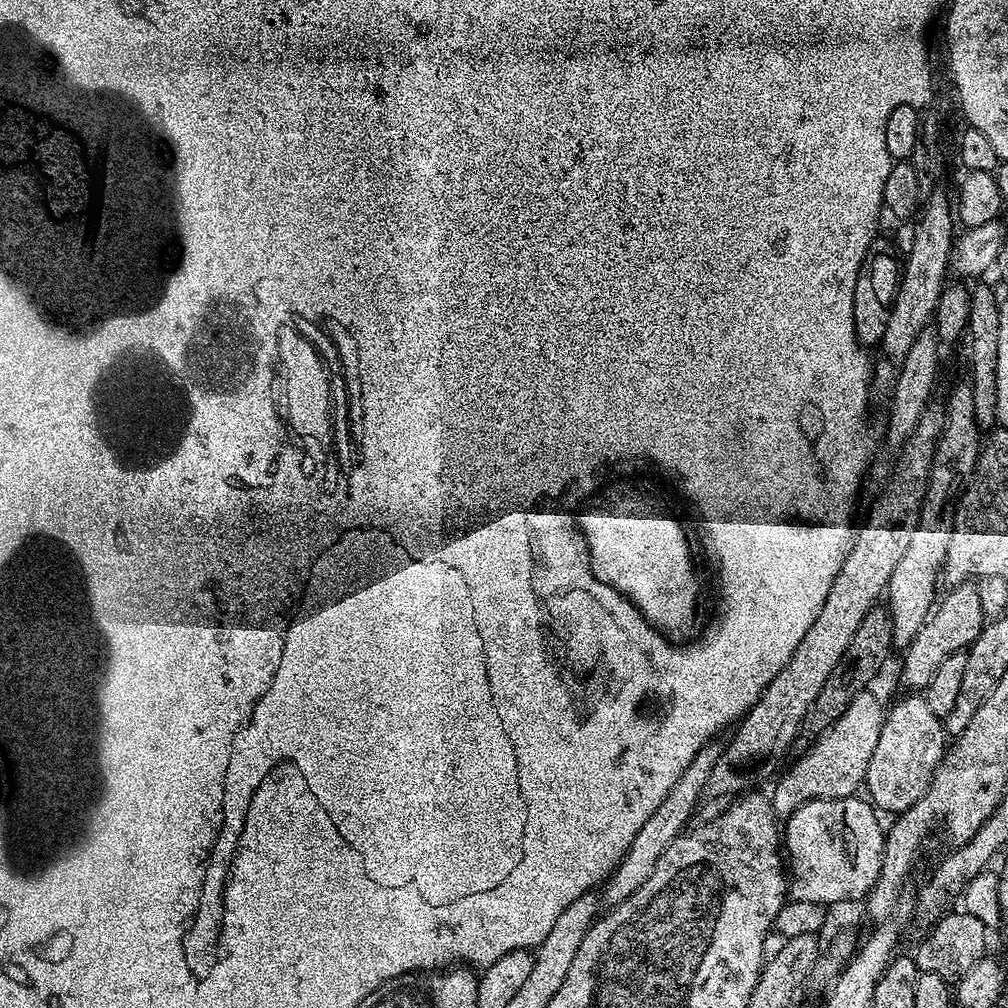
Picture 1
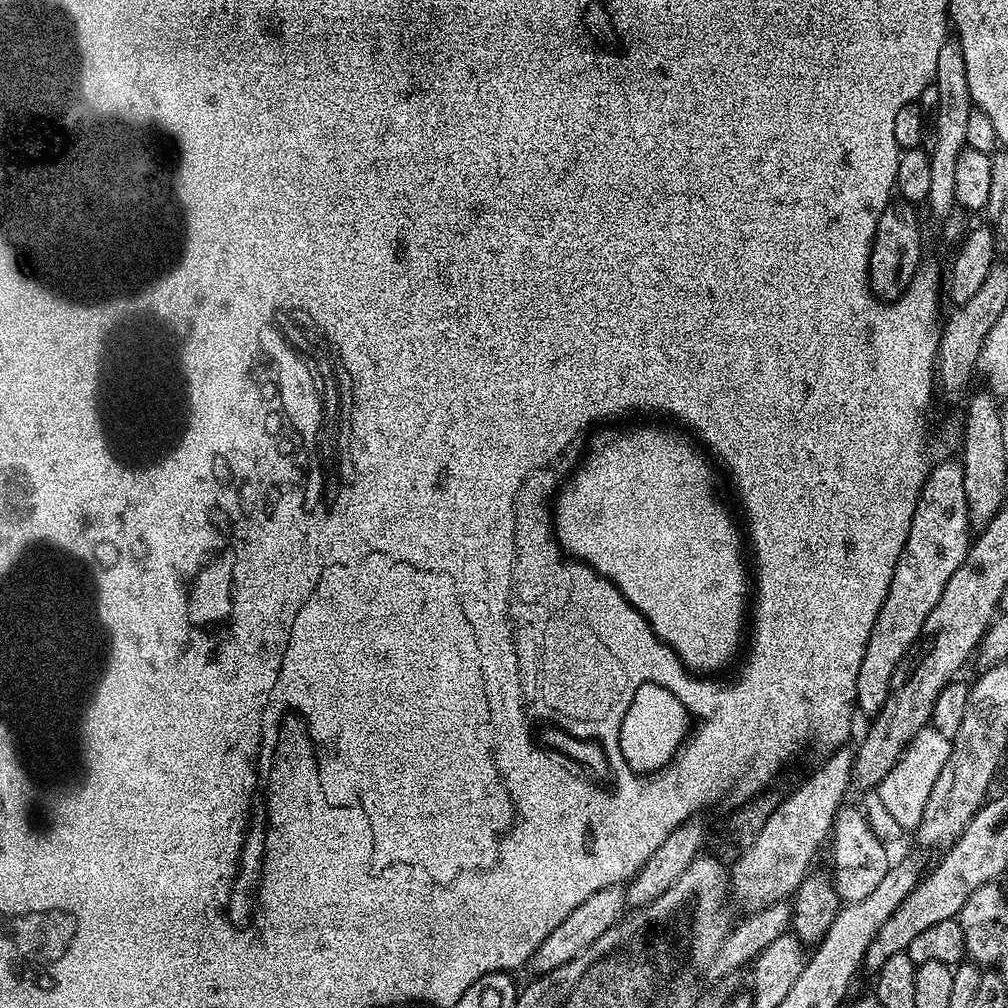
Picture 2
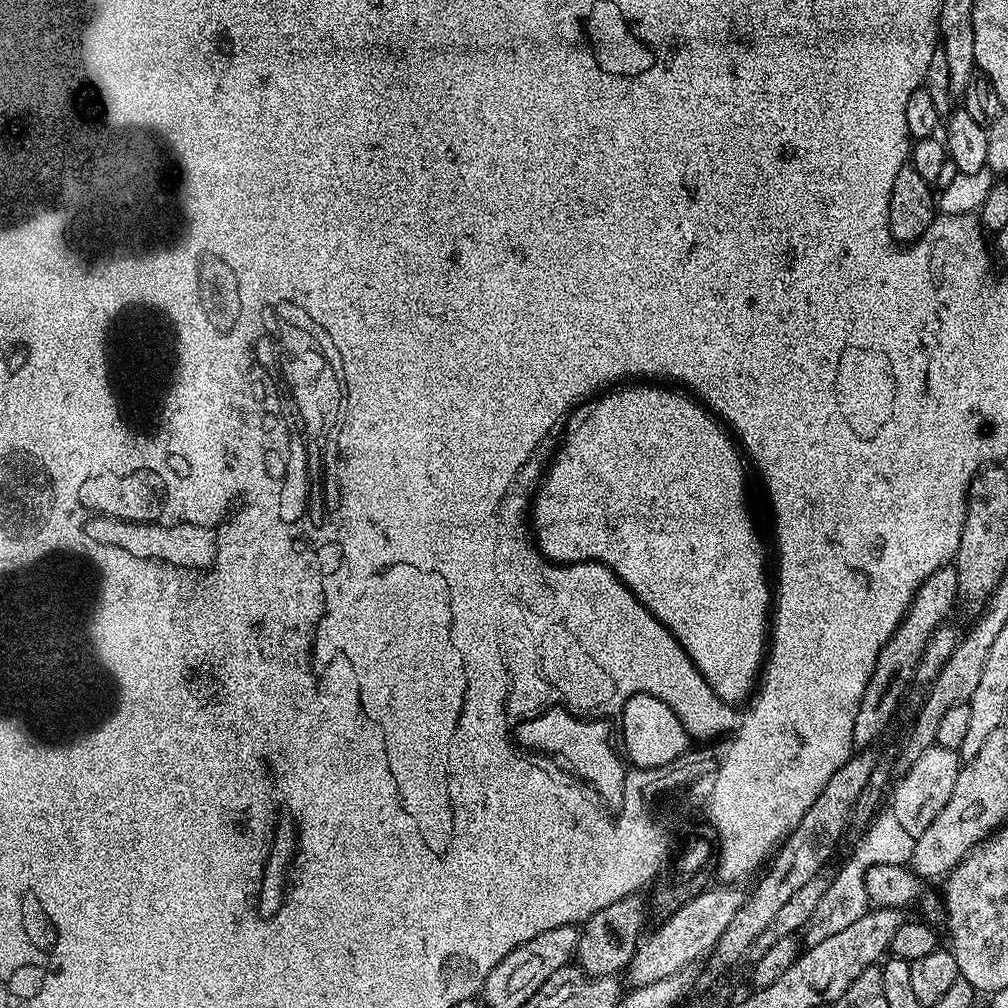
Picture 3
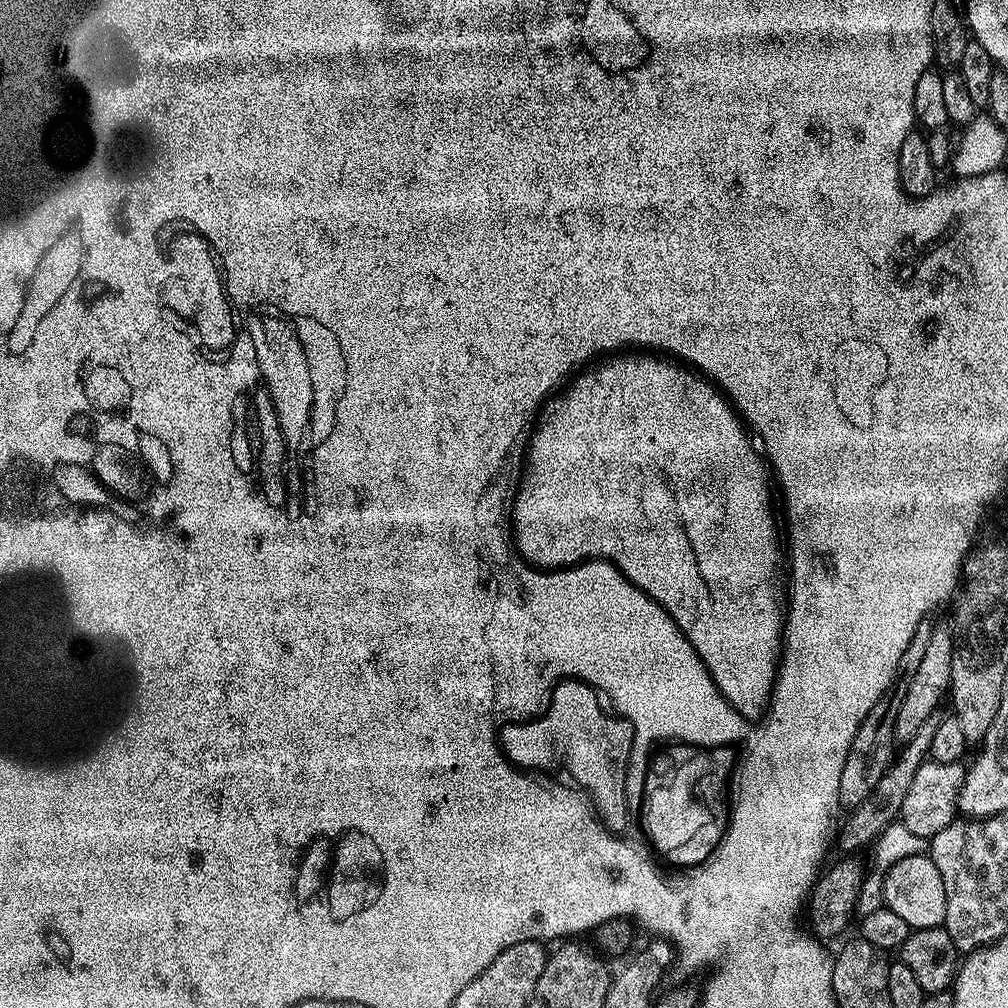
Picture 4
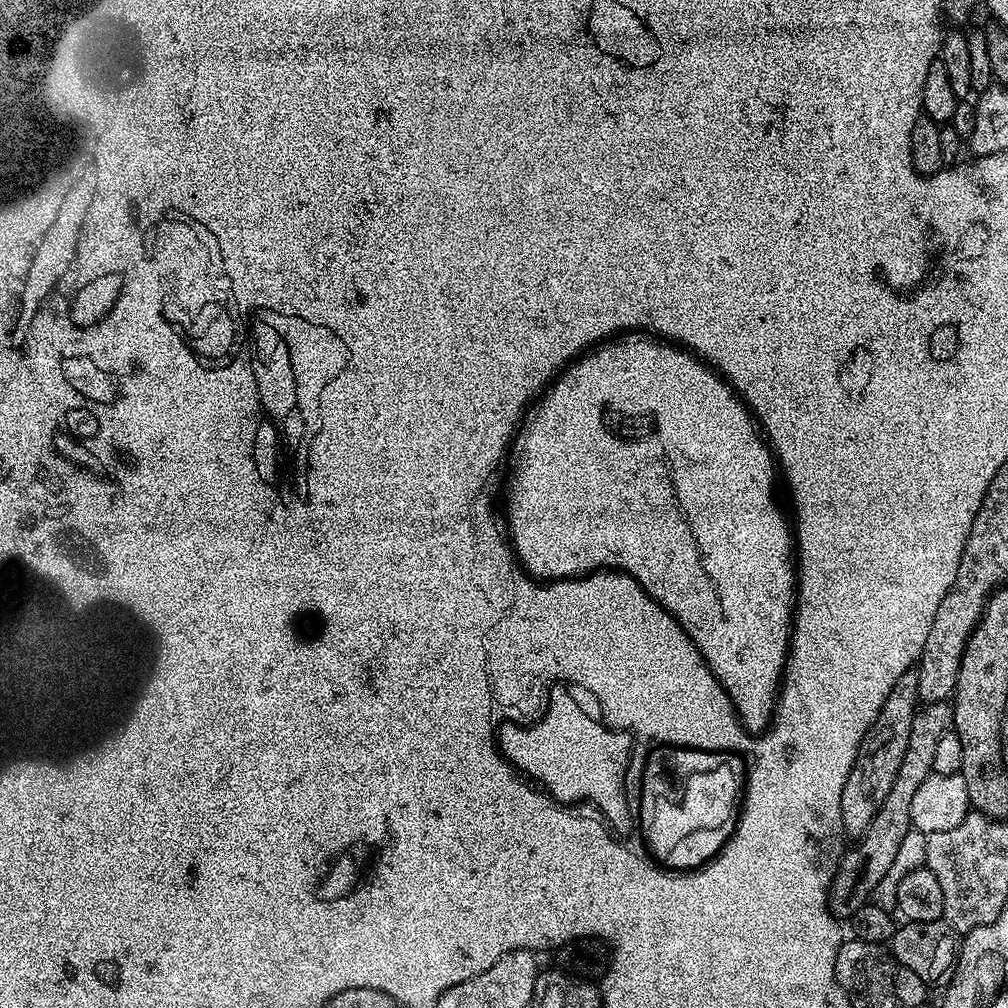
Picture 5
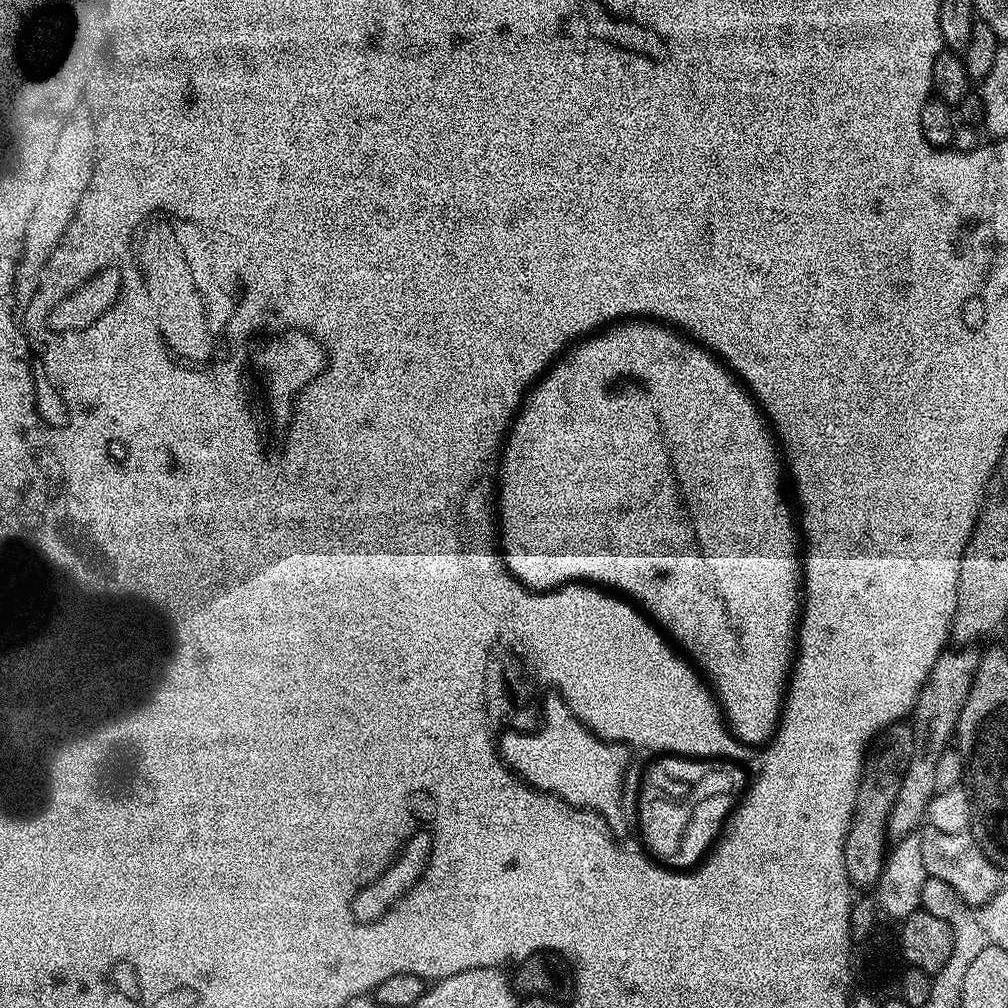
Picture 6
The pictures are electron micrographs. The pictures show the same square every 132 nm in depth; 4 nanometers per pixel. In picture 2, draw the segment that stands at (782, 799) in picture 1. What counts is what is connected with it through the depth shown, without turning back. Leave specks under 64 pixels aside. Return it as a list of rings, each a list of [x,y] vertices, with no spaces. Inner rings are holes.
[[[845,746],[835,749],[832,756],[813,776],[808,776],[796,789],[789,791],[785,795],[781,804],[772,813],[770,818],[766,819],[766,826],[762,827],[762,832],[754,842],[752,848],[741,851],[736,857],[736,865],[730,868],[730,884],[740,895],[740,904],[744,907],[745,913],[757,912],[760,908],[770,906],[779,900],[788,900],[796,892],[797,888],[805,877],[809,875],[812,867],[812,859],[820,852],[820,847],[825,847],[829,839],[832,825],[836,823],[836,813],[840,811],[845,803],[844,795],[854,784],[852,774],[852,757],[854,755],[851,747]]]

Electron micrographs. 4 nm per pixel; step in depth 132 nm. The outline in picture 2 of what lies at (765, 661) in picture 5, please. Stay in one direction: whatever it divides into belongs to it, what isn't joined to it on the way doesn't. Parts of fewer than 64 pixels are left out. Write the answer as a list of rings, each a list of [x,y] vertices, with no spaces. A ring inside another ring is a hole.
[[[608,428],[591,437],[590,447],[581,459],[577,469],[567,477],[566,483],[559,489],[560,497],[554,500],[554,536],[555,543],[569,557],[589,564],[600,576],[604,576],[614,587],[623,589],[624,584],[636,584],[637,605],[642,606],[646,622],[657,633],[672,632],[670,643],[676,657],[684,661],[684,652],[737,652],[742,648],[740,635],[745,635],[744,595],[749,595],[750,580],[744,577],[744,556],[740,553],[740,532],[732,521],[724,504],[712,493],[712,468],[708,465],[709,457],[699,447],[695,448],[688,440],[667,432],[664,428]]]

